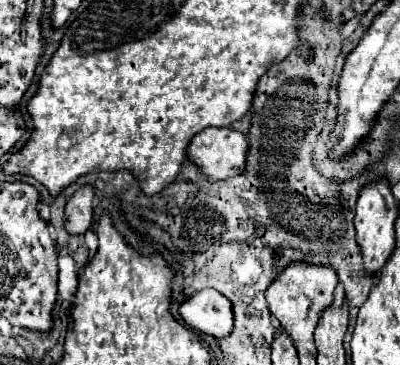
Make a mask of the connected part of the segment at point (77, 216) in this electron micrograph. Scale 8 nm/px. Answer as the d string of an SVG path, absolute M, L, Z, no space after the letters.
M82 186L68 200L64 208L66 212L64 228L68 234L84 234L92 226L92 200L94 200L94 190L90 186Z

